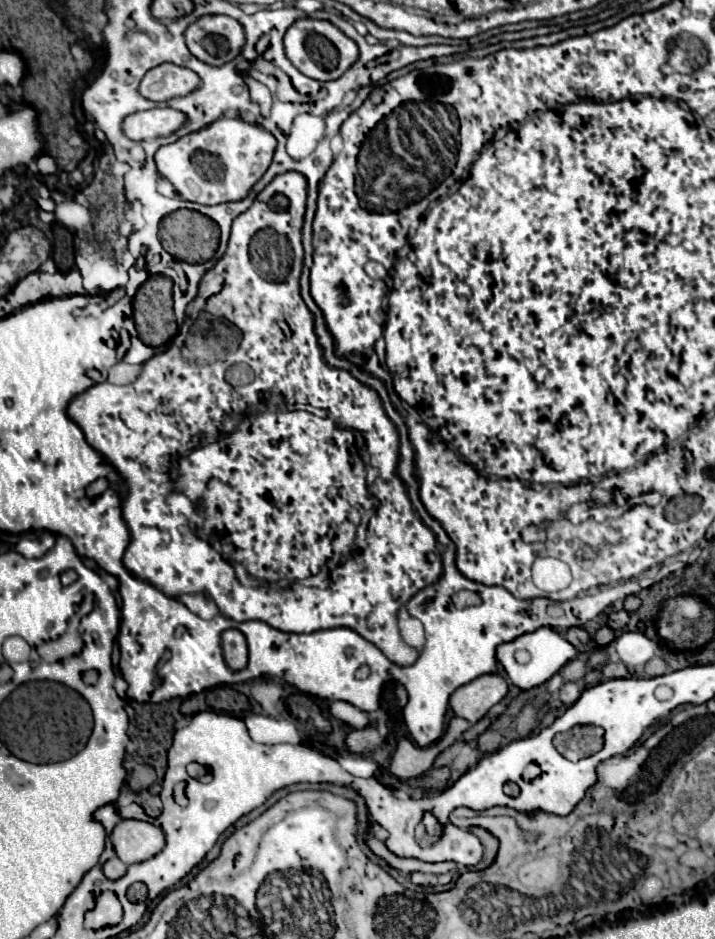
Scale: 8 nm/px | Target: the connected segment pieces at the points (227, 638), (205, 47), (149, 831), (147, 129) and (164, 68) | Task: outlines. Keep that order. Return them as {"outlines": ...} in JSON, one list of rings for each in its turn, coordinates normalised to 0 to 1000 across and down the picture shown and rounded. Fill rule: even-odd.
{"outlines":[[[[315,671],[309,675],[309,690],[315,707],[323,714],[337,714],[345,709],[345,684],[334,671]]],[[[284,17],[259,32],[264,55],[292,70],[329,64],[343,51],[340,28],[320,17]]],[[[169,873],[155,886],[155,899],[161,909],[175,920],[192,920],[214,914],[231,901],[231,888],[225,882],[194,875],[194,873]]],[[[214,115],[203,119],[189,119],[175,126],[172,141],[189,149],[208,149],[222,145],[236,145],[262,132],[259,121],[245,115]]],[[[225,68],[203,79],[194,98],[206,106],[234,109],[239,104],[253,104],[273,98],[278,89],[281,83],[270,75],[245,68]]]]}

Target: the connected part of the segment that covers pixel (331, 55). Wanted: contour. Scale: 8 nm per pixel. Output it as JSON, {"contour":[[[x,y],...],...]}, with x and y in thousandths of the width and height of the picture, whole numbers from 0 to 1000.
{"contour":[[[424,19],[415,21],[399,36],[399,55],[407,68],[427,81],[446,85],[446,87],[460,87],[477,83],[502,62],[502,51],[499,47],[485,40],[471,28],[455,21],[435,21]]]}

